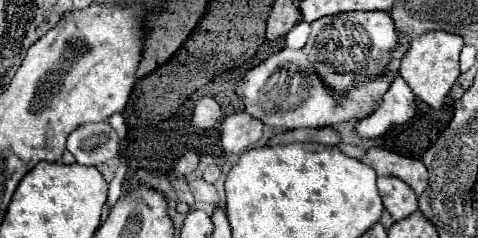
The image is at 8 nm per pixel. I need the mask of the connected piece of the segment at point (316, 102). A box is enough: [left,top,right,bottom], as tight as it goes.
[238,39,408,129]

